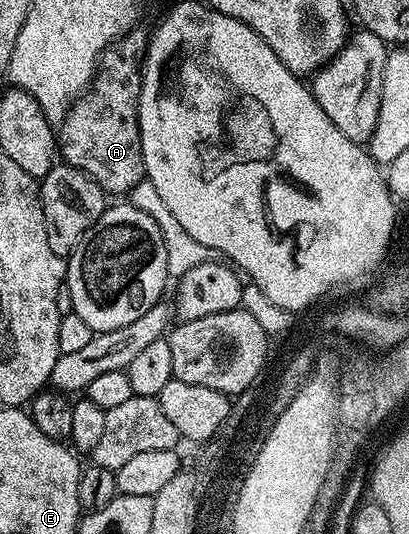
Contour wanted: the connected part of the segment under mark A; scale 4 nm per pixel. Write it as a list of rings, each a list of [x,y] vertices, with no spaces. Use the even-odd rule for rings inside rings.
[[[137,26],[110,44],[98,63],[95,86],[74,100],[55,132],[60,159],[83,170],[109,194],[128,194],[140,180],[146,179],[137,121],[146,43],[147,32]]]

